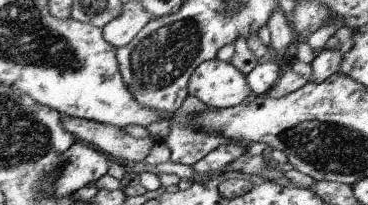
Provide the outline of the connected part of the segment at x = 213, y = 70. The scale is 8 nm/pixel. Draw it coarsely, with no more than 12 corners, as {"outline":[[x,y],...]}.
{"outline":[[213,58],[195,67],[187,95],[208,108],[251,95],[245,76]]}

